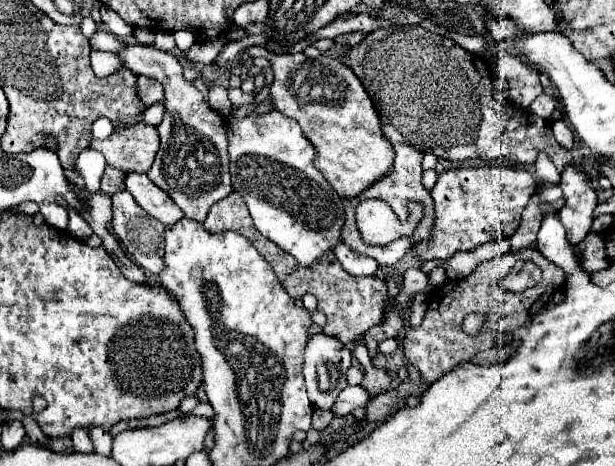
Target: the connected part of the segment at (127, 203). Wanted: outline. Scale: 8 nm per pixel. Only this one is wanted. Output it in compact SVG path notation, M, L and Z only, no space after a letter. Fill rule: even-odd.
M121 190L117 194L113 194L113 230L117 234L117 238L121 240L127 256L131 256L131 260L135 264L139 264L141 268L149 270L151 274L157 274L159 268L163 268L163 232L165 226L155 220L153 216L147 216L147 212L143 212L143 208L133 200L133 196L127 190Z

